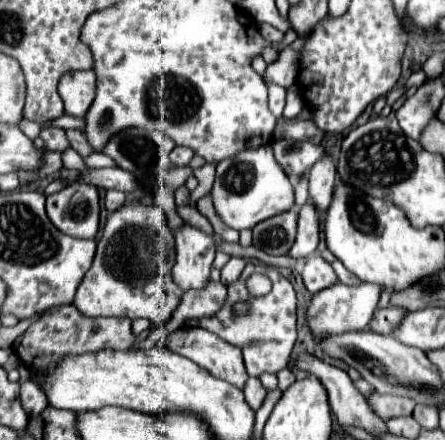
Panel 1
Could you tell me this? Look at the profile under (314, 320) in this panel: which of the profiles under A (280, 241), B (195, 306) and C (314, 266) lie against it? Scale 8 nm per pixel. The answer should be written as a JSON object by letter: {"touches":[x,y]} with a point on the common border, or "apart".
{"A":"apart","B":"apart","C":{"touches":[324,288]}}

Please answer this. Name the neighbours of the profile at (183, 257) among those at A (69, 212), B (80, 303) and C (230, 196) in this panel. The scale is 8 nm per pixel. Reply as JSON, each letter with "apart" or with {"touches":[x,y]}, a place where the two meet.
{"A":"apart","B":{"touches":[174,254]},"C":"apart"}

